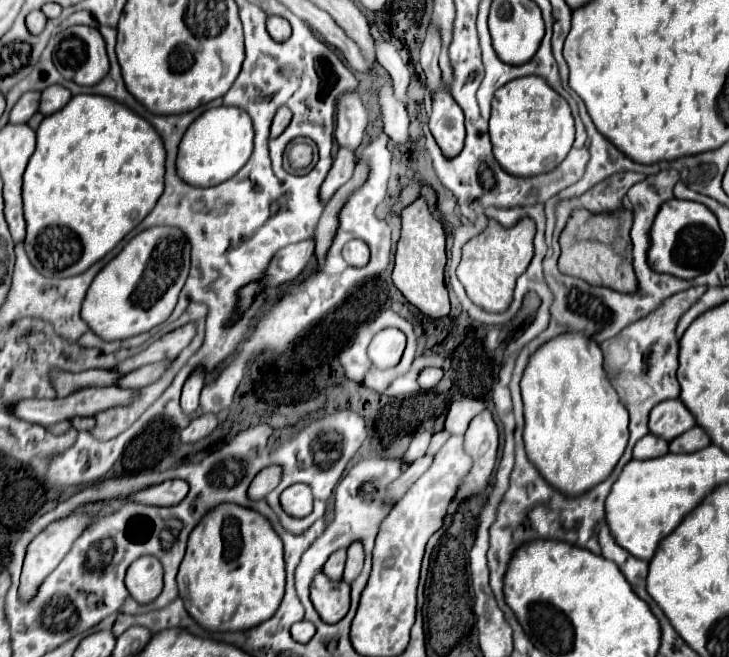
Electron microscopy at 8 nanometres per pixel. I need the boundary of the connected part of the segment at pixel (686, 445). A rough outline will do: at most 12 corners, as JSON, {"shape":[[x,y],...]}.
{"shape":[[699,425],[669,443],[671,453],[707,447],[709,435]]}

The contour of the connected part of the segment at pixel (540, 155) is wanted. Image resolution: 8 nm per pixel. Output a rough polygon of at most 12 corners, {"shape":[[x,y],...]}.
{"shape":[[543,77],[497,89],[499,165],[529,177],[567,157],[569,103]]}

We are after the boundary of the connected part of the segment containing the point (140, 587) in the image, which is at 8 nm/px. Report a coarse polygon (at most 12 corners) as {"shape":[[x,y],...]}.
{"shape":[[139,557],[127,569],[125,585],[139,603],[163,589],[163,567]]}

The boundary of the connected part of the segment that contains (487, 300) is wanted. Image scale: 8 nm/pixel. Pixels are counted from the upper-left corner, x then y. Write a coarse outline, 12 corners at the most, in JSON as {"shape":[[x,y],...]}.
{"shape":[[489,219],[463,245],[457,277],[501,313],[531,263],[535,221]]}

